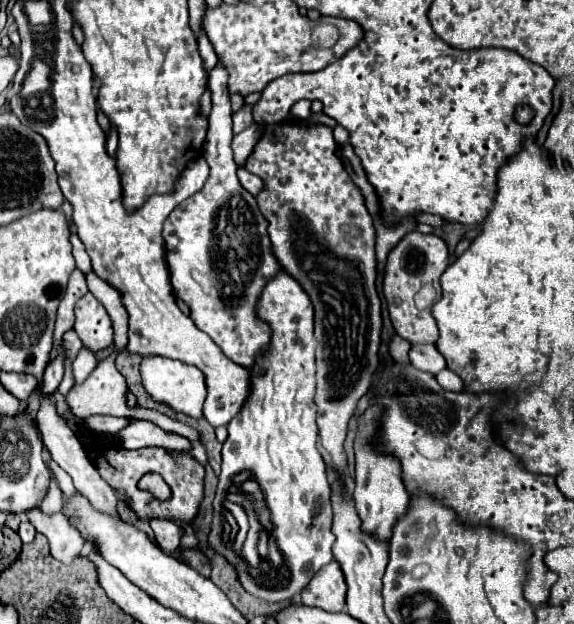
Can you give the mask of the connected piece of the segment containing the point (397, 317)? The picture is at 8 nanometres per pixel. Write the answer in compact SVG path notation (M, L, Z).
M417 230L405 234L387 256L383 296L387 300L387 310L389 310L389 318L393 322L395 332L401 338L409 340L411 344L435 344L437 342L437 324L431 314L431 308L419 310L413 298L419 292L419 288L425 286L427 282L437 286L439 276L445 272L447 266L449 266L449 252L447 252L447 244L443 242L443 238L435 234L421 234Z

